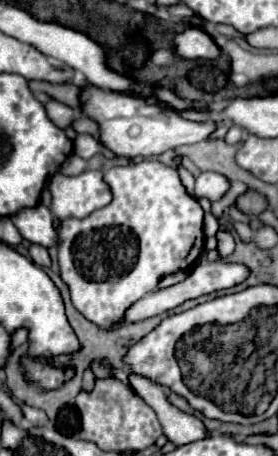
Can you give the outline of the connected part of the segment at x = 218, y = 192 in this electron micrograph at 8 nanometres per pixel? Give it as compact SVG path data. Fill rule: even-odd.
M203 172L197 180L195 180L195 188L193 192L199 198L207 198L211 202L223 198L223 194L229 190L229 180L225 176L219 176L217 172Z

